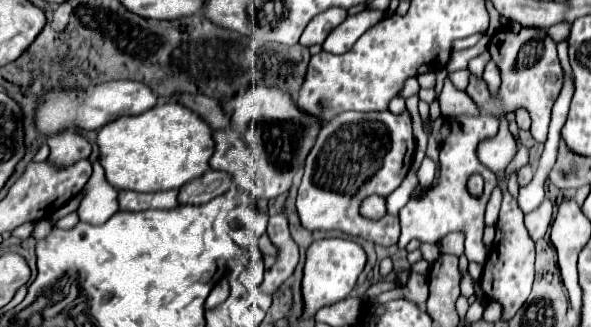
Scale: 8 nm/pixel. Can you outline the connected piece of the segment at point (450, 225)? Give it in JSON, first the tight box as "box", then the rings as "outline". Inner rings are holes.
{"box":[397,28,563,262],"outline":[[[507,28],[507,30],[499,30],[491,38],[489,54],[495,60],[499,74],[501,74],[499,92],[493,96],[483,78],[469,74],[469,86],[465,88],[465,92],[477,104],[479,114],[475,118],[473,116],[455,118],[461,134],[447,136],[445,144],[441,146],[441,154],[439,154],[441,174],[439,174],[437,184],[427,189],[425,198],[413,198],[407,202],[407,206],[403,206],[399,210],[399,220],[401,220],[401,238],[397,242],[399,248],[405,248],[411,240],[439,242],[449,232],[463,230],[467,258],[475,258],[475,262],[485,262],[487,250],[481,242],[483,228],[485,228],[483,214],[485,214],[485,204],[495,188],[495,174],[479,162],[479,158],[477,158],[479,142],[495,136],[499,130],[499,118],[507,116],[519,108],[525,108],[531,116],[531,136],[539,144],[545,144],[545,140],[547,140],[551,108],[553,108],[553,102],[557,100],[561,84],[563,84],[563,68],[559,64],[553,38],[547,34],[547,30],[527,28],[527,30],[513,32],[511,28]],[[473,174],[481,174],[485,180],[485,188],[479,198],[475,198],[467,192],[467,178]]]}

